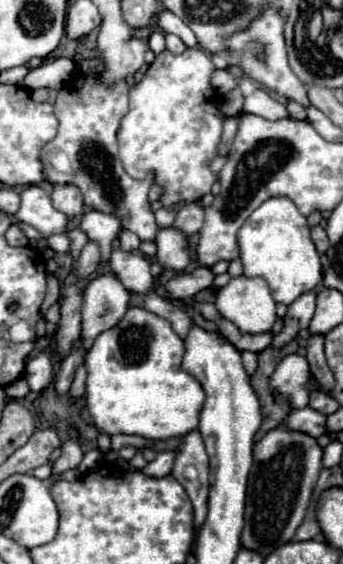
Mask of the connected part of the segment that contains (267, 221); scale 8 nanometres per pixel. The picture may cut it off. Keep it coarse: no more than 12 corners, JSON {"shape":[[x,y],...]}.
{"shape":[[287,196],[237,232],[243,272],[289,306],[323,280],[307,220]]}

